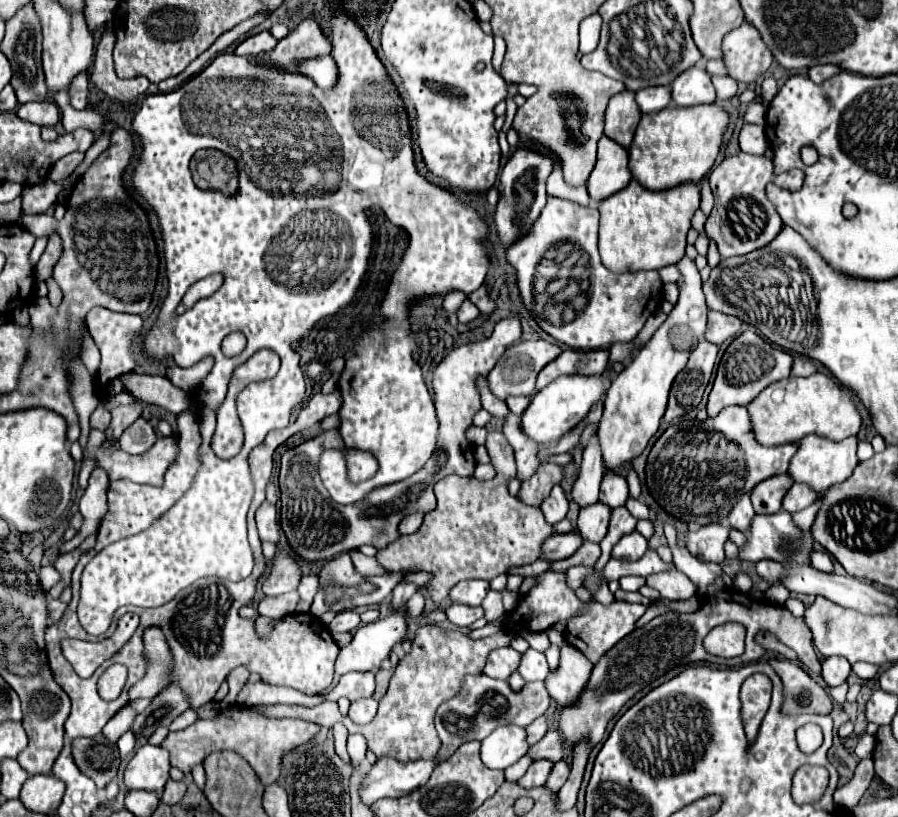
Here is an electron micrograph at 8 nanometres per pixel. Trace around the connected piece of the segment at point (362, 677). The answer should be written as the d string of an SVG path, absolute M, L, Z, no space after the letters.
M350 672L344 674L338 682L338 686L332 692L340 692L340 696L346 696L348 700L358 700L358 698L370 698L374 694L374 672L358 674Z

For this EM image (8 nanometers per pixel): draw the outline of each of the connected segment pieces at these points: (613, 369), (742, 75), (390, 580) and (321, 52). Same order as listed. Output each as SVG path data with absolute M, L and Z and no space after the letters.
M608 362L606 370L598 376L580 376L580 374L568 374L562 378L556 378L550 386L542 388L540 392L534 394L530 406L522 414L522 430L528 434L532 440L538 444L550 442L550 440L560 440L564 432L572 430L578 422L586 418L590 408L606 394L606 380L610 376L616 376L624 370L622 362Z
M748 22L738 26L724 38L722 52L728 76L744 84L756 82L772 64L768 46L762 42L758 30Z
M338 554L334 558L328 558L318 572L320 586L314 596L310 612L314 616L322 616L328 610L340 612L340 610L354 610L358 606L380 604L386 596L390 596L390 592L394 590L394 586L400 582L402 576L404 576L404 572L394 572L394 574L386 574L386 576L362 576L354 570L350 554Z
M304 18L286 38L282 38L276 46L278 58L284 60L306 60L306 58L316 58L316 56L326 56L330 54L332 46L326 34L318 30L318 22L314 18Z

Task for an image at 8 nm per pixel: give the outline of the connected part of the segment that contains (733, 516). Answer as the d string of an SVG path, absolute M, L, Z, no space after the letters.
M746 494L746 496L742 496L742 498L738 500L738 504L732 508L732 512L730 512L730 516L728 516L728 522L730 522L732 528L736 528L736 530L740 530L740 532L746 534L746 530L750 528L752 518L754 518L754 508L752 508L750 496Z

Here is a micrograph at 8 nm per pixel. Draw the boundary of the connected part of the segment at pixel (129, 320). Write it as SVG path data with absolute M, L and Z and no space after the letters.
M92 308L86 314L86 326L90 336L94 338L96 346L100 348L100 368L96 374L98 380L98 392L106 392L108 384L118 378L120 374L132 372L132 368L138 364L138 338L142 334L142 318L136 314L120 314L120 312L112 312L106 308Z

